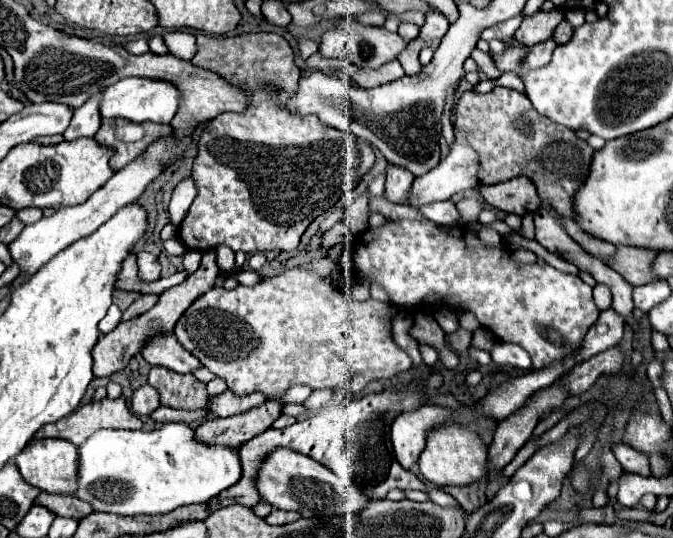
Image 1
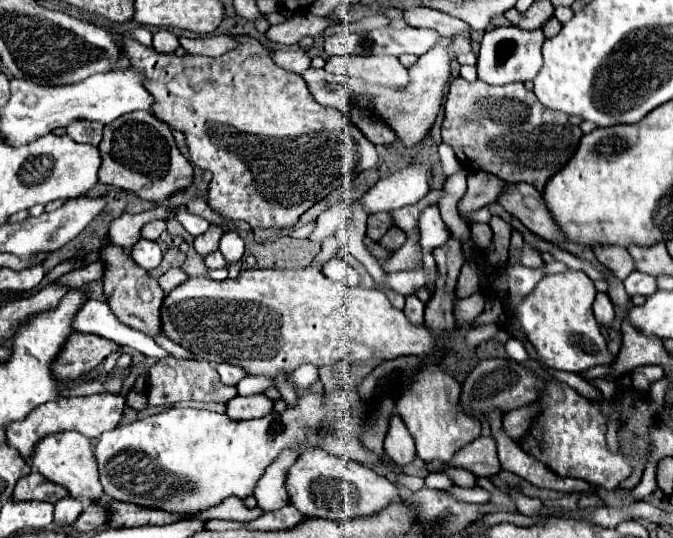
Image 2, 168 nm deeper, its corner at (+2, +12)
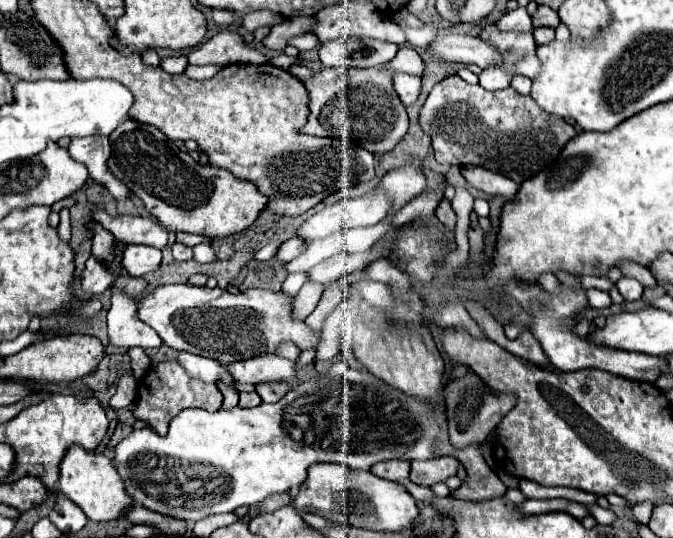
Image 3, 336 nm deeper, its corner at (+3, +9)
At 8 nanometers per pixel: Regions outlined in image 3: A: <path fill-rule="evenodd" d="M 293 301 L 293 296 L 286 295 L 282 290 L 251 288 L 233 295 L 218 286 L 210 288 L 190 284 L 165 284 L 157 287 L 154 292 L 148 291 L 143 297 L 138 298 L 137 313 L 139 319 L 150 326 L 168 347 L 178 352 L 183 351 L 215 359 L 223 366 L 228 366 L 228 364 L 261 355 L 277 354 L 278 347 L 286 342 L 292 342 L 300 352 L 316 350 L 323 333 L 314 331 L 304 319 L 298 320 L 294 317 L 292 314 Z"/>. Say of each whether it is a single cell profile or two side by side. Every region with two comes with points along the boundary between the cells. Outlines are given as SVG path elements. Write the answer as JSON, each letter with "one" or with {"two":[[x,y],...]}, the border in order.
{"A":"one"}

